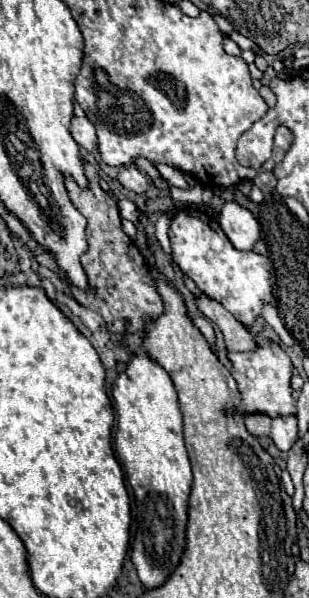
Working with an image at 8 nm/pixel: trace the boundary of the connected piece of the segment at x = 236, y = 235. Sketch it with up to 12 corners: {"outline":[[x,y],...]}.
{"outline":[[225,202],[219,224],[237,250],[261,236],[257,218]]}

